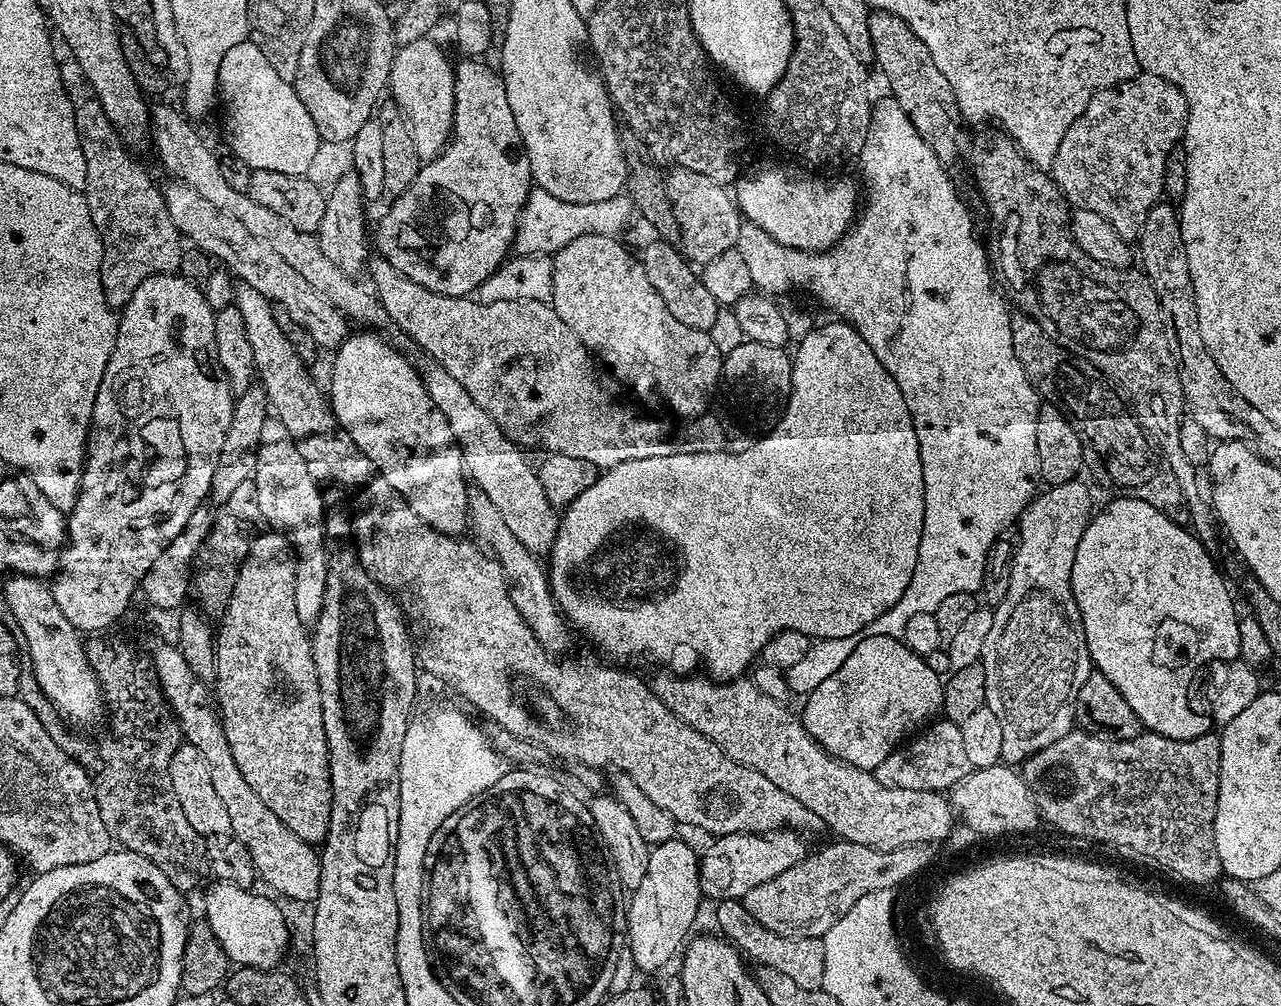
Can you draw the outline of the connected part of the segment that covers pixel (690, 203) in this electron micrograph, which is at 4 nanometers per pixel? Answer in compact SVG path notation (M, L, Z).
M673 167L665 180L667 197L670 198L679 228L680 249L689 263L698 266L709 264L714 258L718 258L718 255L735 247L740 236L742 217L733 195L725 185L716 183L698 171L679 167Z

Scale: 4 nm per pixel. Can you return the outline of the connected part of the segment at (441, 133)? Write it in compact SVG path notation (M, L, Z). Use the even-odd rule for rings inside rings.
M425 38L397 47L388 75L388 88L391 99L403 112L409 128L412 129L414 150L421 161L433 160L444 151L452 134L454 118L454 71L453 61L432 41Z

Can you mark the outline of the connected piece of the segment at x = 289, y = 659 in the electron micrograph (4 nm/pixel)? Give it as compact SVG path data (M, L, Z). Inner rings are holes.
M264 530L264 533L253 535L252 545L246 554L246 558L240 563L238 578L234 582L234 590L230 594L228 603L224 605L224 611L219 617L220 628L218 624L218 633L215 635L214 642L216 645L216 667L214 669L214 698L218 703L218 714L222 719L226 742L230 742L230 754L234 754L234 762L238 762L238 770L242 770L242 778L282 818L282 822L302 842L313 846L323 845L324 839L328 836L330 830L330 816L332 814L332 779L328 769L328 743L326 742L326 730L324 729L324 719L322 718L322 702L317 699L316 680L313 680L312 662L308 657L308 646L304 640L303 632L300 631L299 621L296 620L295 609L292 603L292 557L295 556L296 549L292 547L281 532Z

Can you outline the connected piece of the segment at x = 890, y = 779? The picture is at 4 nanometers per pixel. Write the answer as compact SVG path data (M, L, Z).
M940 718L929 723L911 742L891 752L886 762L882 762L875 768L874 774L878 782L882 782L882 786L891 788L950 790L971 771L973 766L970 758L966 758L960 725Z

